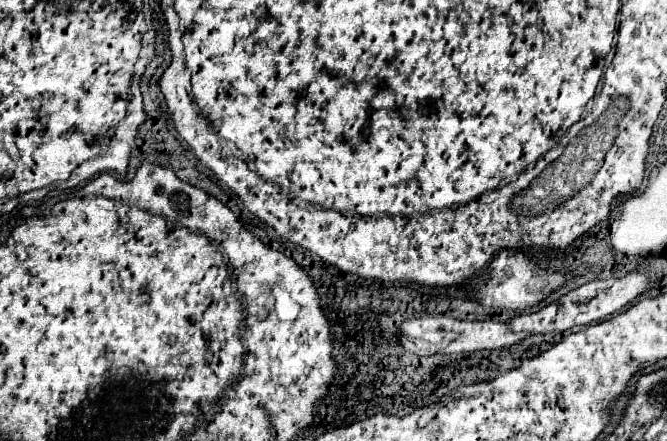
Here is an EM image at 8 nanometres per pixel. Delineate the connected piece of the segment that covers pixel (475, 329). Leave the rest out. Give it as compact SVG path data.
M444 315L406 319L398 327L398 339L408 351L416 355L434 355L434 353L448 355L448 353L466 353L466 351L478 351L478 349L498 349L498 347L514 345L526 337L528 337L526 333L512 333L504 323L494 323L494 321L472 323L472 321L450 319Z

